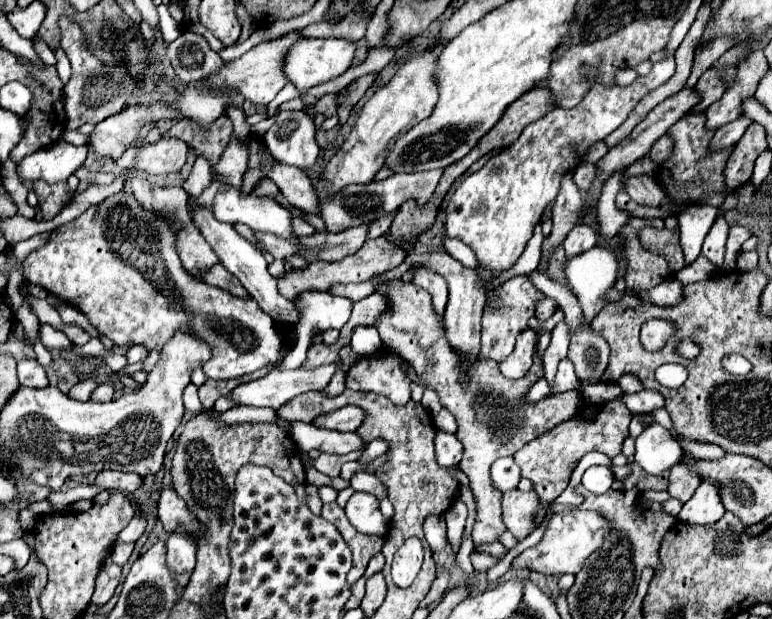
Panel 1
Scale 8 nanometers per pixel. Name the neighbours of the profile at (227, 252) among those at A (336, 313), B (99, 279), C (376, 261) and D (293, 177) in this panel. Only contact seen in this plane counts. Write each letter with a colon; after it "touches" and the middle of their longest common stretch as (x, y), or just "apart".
A: touches (297, 313)
B: touches (265, 311)
C: touches (281, 293)
D: apart

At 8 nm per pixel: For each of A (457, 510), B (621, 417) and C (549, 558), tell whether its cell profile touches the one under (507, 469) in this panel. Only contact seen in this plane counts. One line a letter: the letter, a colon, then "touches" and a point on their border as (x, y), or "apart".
A: apart
B: touches (517, 465)
C: apart

